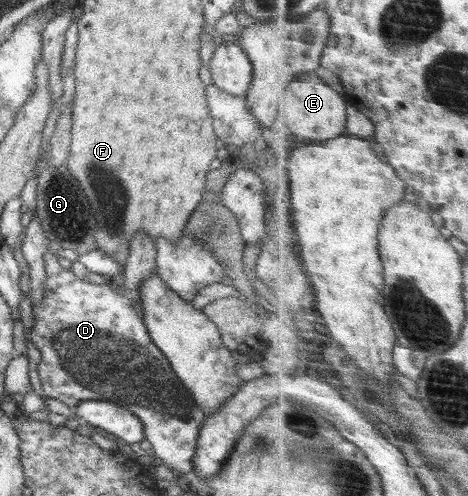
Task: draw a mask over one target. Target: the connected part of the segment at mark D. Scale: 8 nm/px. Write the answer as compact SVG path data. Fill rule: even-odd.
M47 249L44 257L45 281L43 283L43 289L45 289L45 291L42 299L37 304L34 304L34 301L32 301L31 308L33 325L32 329L25 333L26 339L32 341L41 353L42 359L37 368L40 381L42 382L42 391L44 391L47 397L58 399L58 401L62 401L62 403L65 403L72 409L78 405L79 401L88 400L107 401L125 407L144 424L144 437L150 441L152 445L151 453L154 457L160 457L165 465L170 467L171 470L176 470L176 473L188 473L188 471L192 471L193 457L194 454L196 454L199 429L207 415L203 412L202 408L199 408L194 396L186 389L186 386L180 383L180 379L178 379L178 377L174 374L174 371L172 371L171 363L167 360L167 357L160 351L160 348L155 343L152 343L149 331L144 325L144 320L137 312L137 309L130 297L128 297L128 295L124 292L120 293L118 291L114 291L109 283L106 284L105 282L103 284L94 284L93 281L88 282L86 280L80 280L70 269L67 270L62 268L56 258L56 253L52 253L52 251Z

